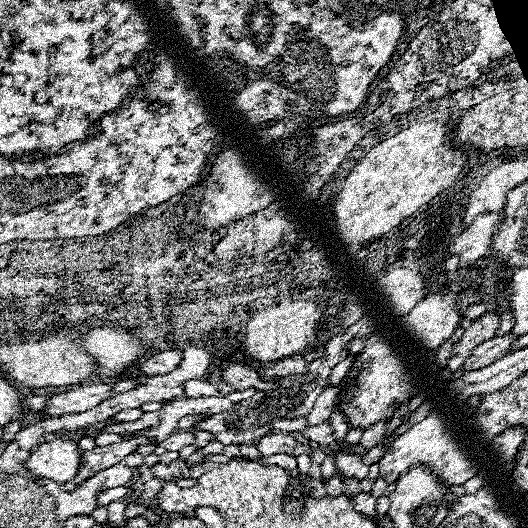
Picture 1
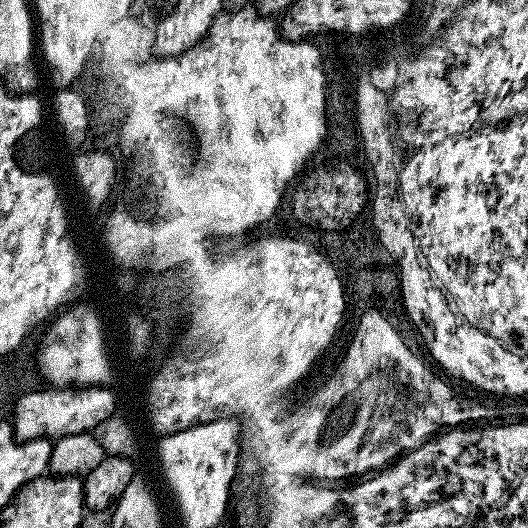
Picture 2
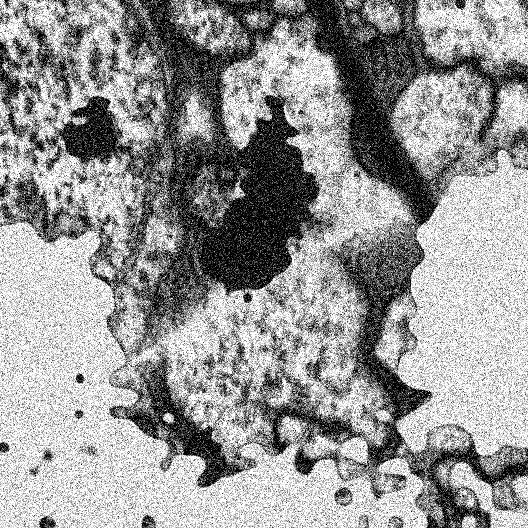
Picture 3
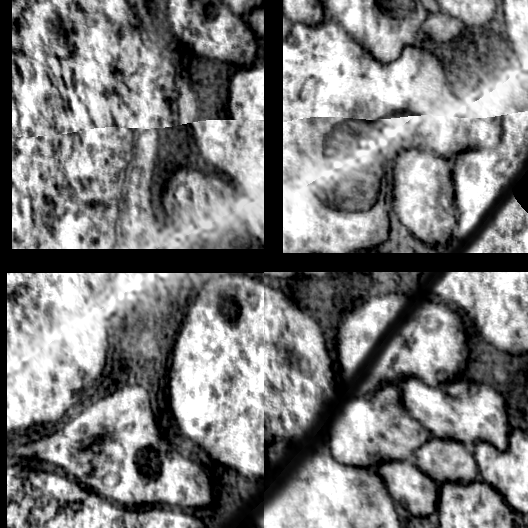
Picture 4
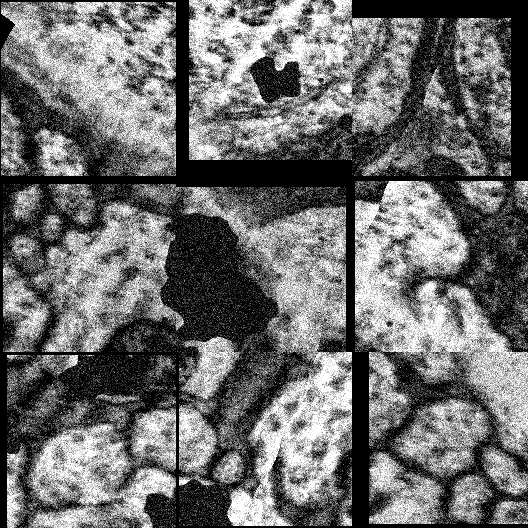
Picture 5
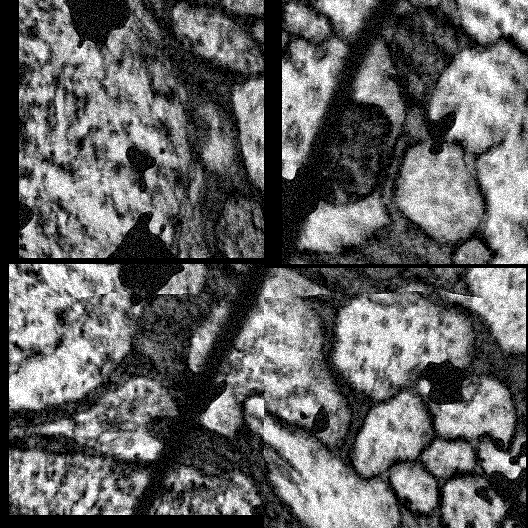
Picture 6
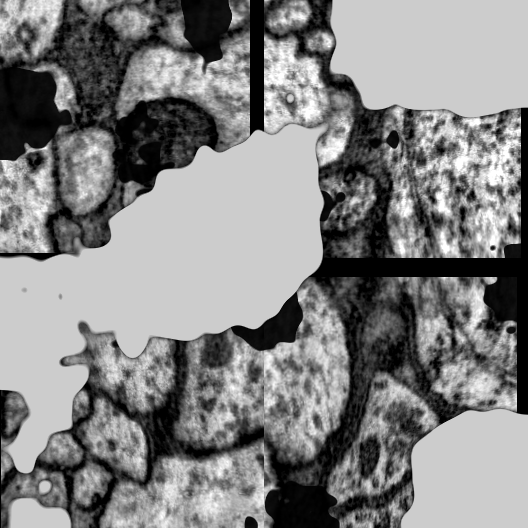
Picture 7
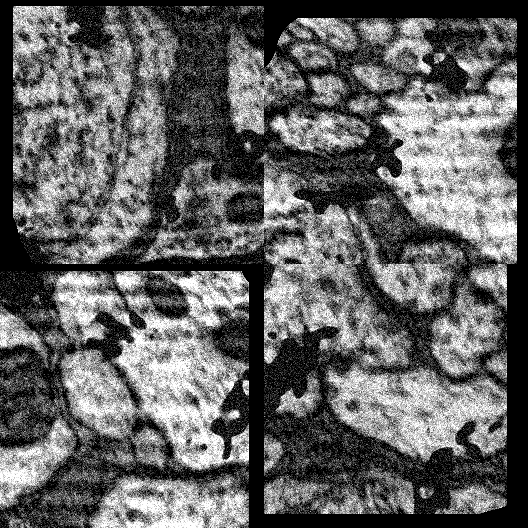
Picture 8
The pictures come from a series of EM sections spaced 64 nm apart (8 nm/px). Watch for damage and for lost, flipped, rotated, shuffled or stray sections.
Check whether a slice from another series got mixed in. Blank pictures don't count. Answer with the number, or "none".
1

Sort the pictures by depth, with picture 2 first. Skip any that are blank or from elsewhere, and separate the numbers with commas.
2, 7, 4, 8, 5, 6, 3

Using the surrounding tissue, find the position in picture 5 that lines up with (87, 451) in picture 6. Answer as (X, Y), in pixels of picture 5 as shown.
(461, 107)

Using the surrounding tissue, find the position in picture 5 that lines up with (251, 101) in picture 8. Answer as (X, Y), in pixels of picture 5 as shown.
(335, 227)

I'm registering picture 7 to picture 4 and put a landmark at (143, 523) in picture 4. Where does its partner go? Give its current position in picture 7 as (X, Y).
(374, 517)

